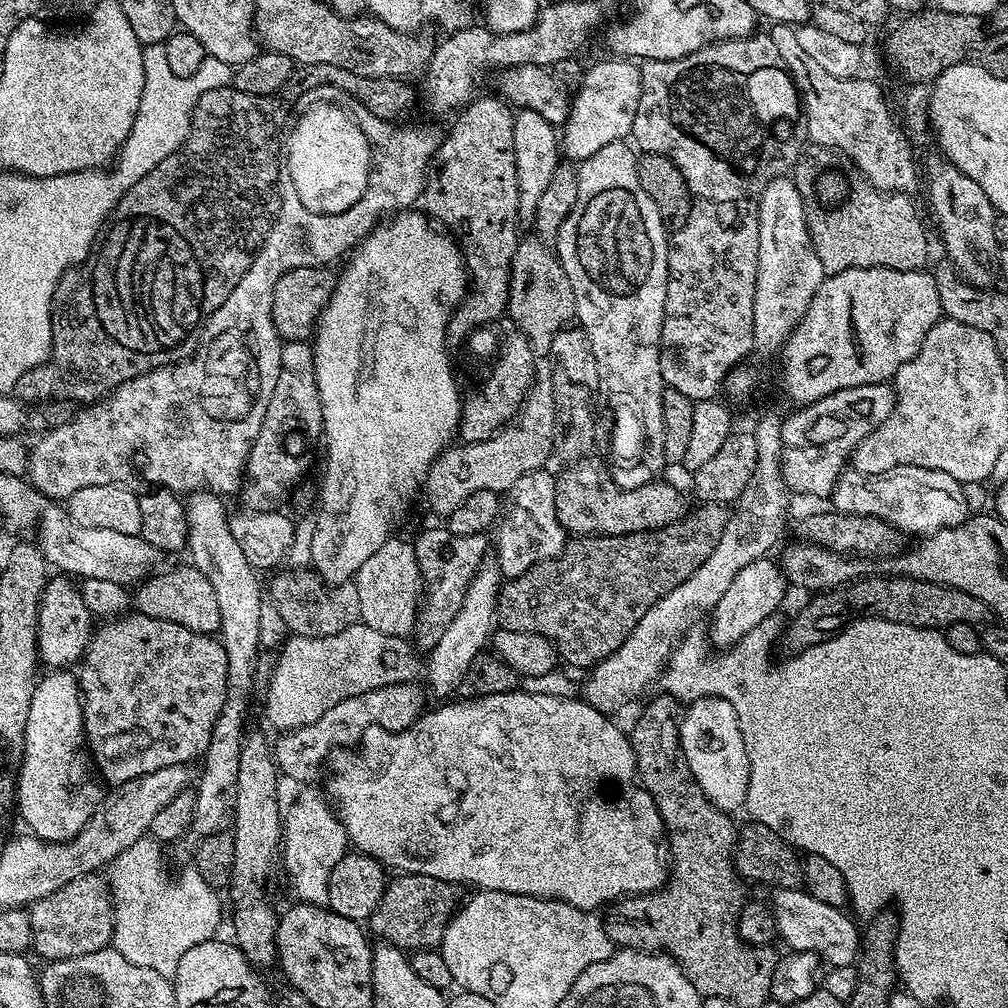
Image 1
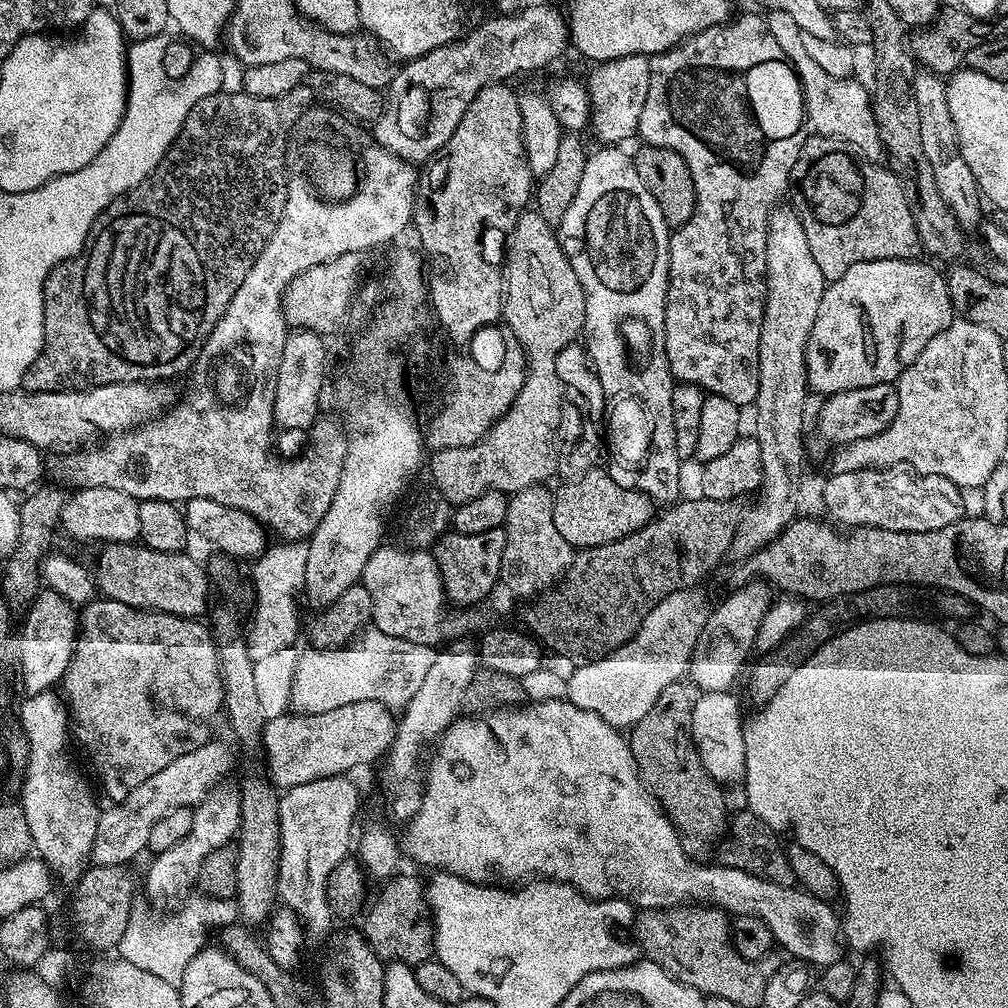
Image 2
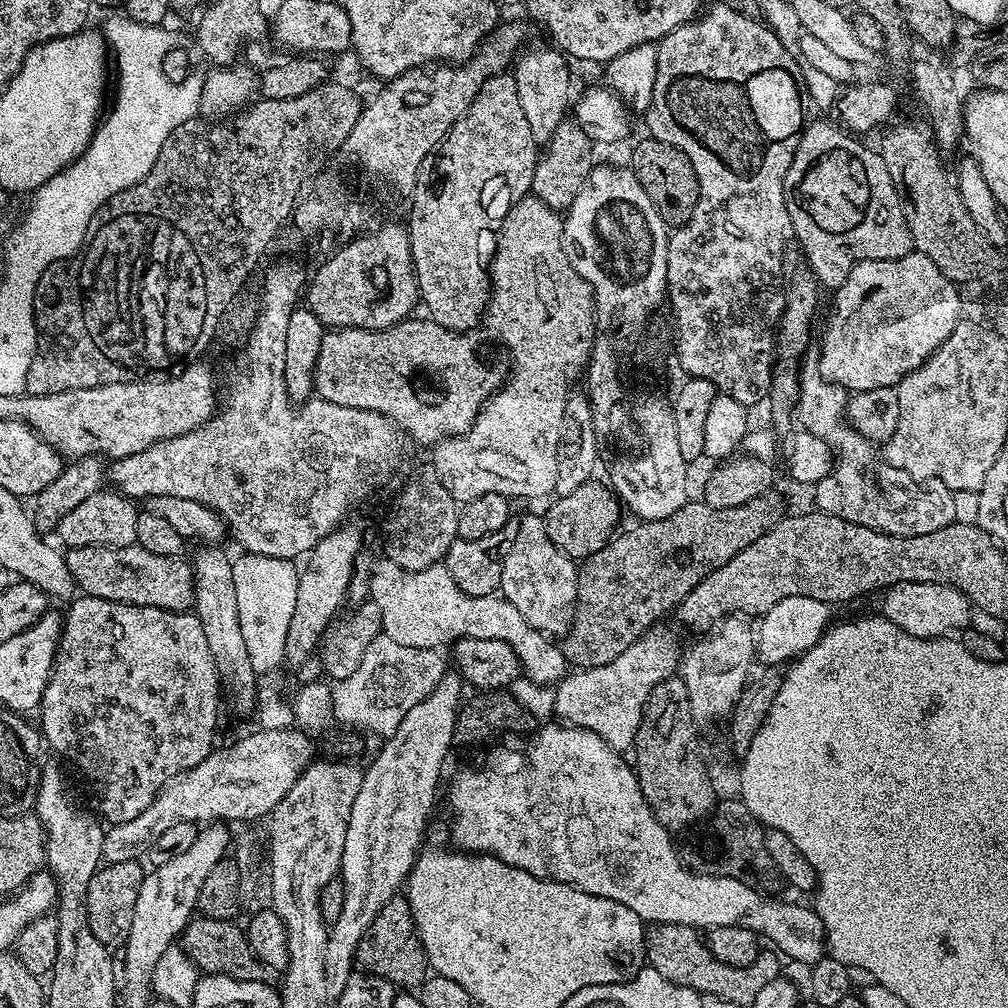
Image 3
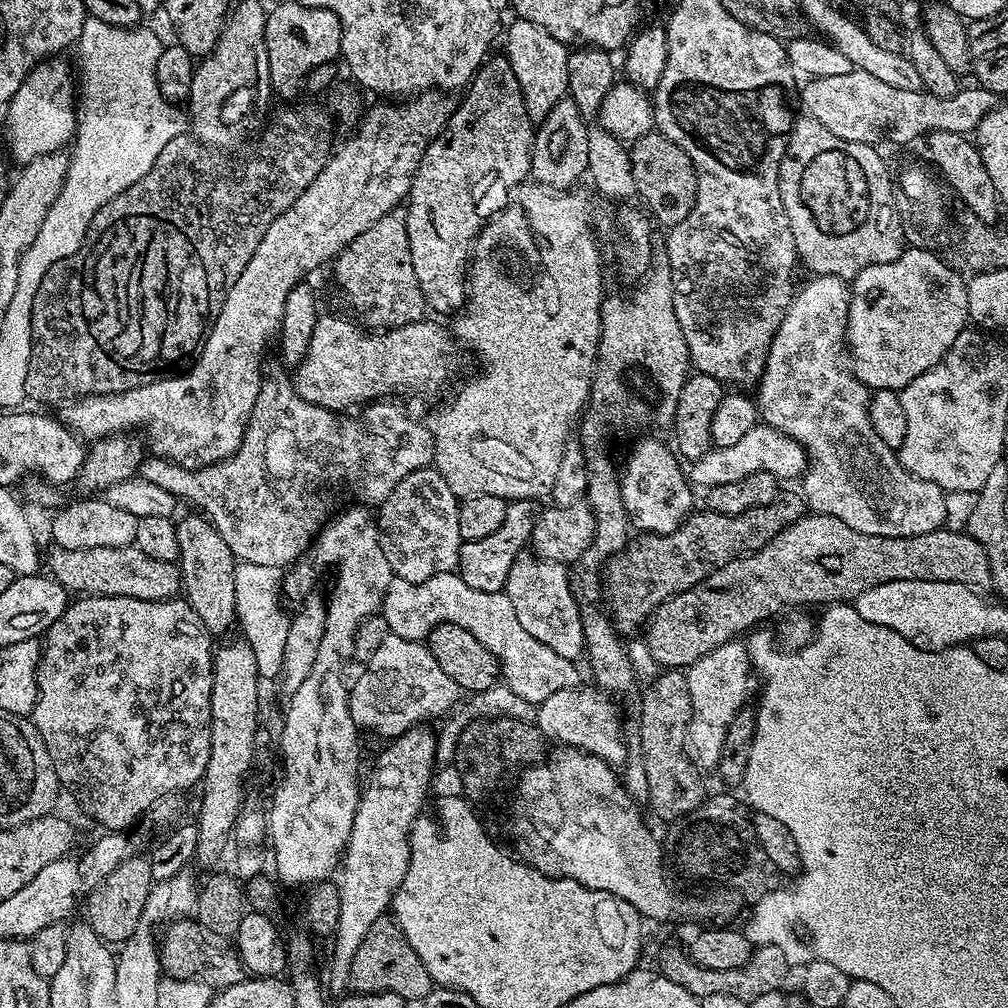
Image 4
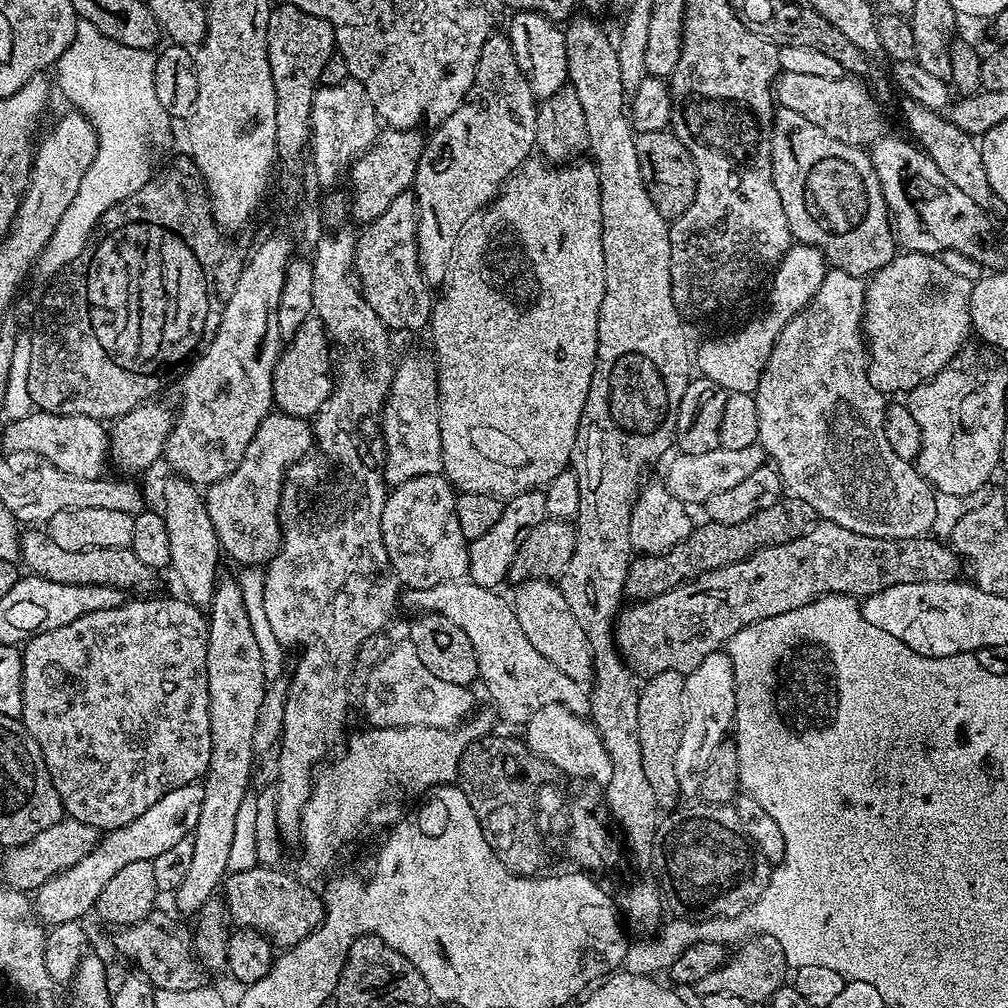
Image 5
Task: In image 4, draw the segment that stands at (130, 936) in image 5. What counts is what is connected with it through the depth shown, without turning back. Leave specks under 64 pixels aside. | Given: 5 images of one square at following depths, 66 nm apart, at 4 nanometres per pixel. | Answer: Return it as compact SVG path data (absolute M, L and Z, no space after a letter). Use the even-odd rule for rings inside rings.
M176 919L164 930L164 937L162 934L158 940L160 967L171 979L195 980L197 984L207 984L213 990L223 990L246 979L244 964L235 947L229 946L223 939L213 938L197 919Z

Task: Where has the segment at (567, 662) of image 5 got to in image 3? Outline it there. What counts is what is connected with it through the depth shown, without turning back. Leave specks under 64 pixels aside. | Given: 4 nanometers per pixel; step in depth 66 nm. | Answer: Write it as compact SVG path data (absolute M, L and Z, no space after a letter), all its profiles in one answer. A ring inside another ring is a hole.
M543 515L519 517L514 542L502 557L499 595L510 602L534 626L549 638L563 638L572 627L576 613L577 561L558 550L546 534ZM557 636L557 637L556 637Z

